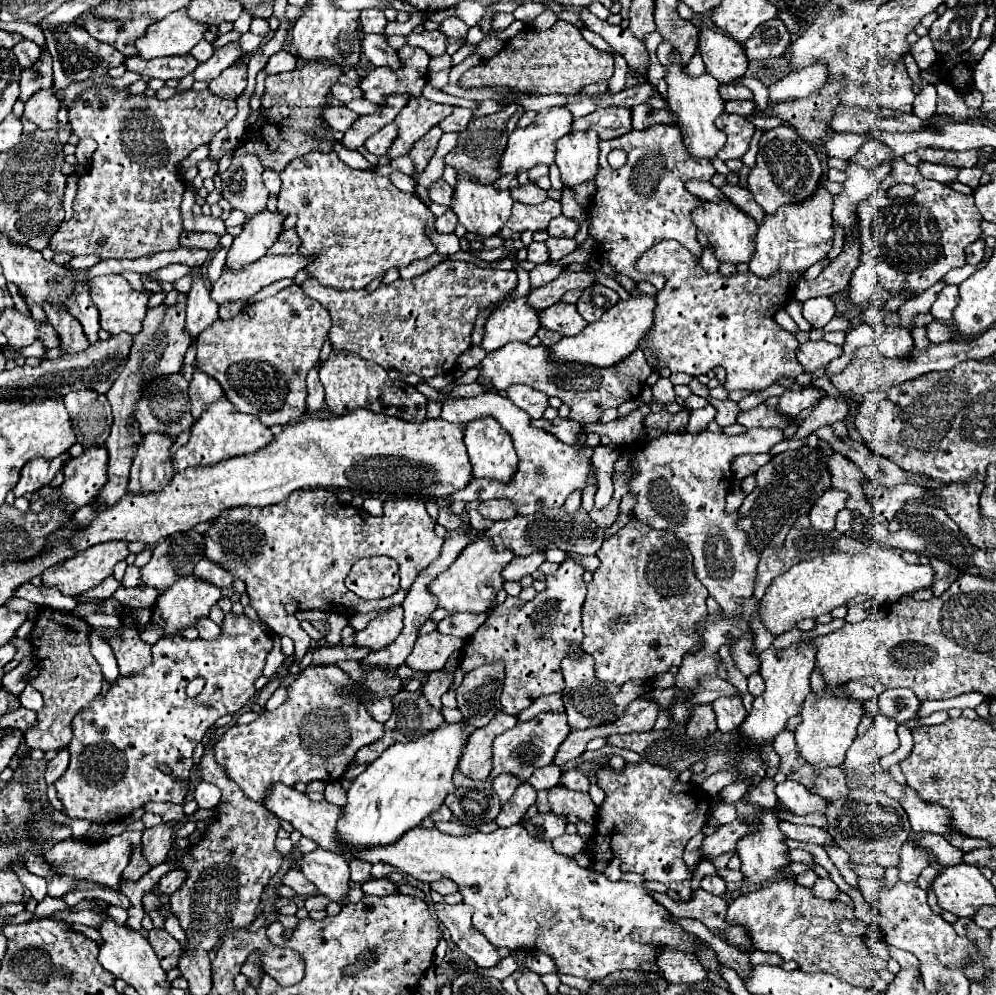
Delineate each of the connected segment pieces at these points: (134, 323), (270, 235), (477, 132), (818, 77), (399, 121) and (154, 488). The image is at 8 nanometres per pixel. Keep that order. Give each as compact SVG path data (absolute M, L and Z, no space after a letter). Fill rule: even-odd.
M120 274L96 276L88 282L92 302L100 312L100 326L110 334L138 334L148 310L148 296L130 288Z
M264 210L264 214L258 214L256 218L252 218L252 222L246 222L242 234L238 234L232 246L228 248L226 268L242 270L244 266L262 258L276 242L282 220L284 216L280 216L280 212Z
M508 104L504 110L496 112L496 114L490 114L490 116L482 116L482 122L480 120L474 120L470 122L468 130L460 134L460 140L458 140L458 146L444 156L444 164L446 166L452 166L456 172L468 172L472 176L474 182L480 182L480 184L492 184L496 178L500 178L500 172L496 170L498 162L500 162L500 154L504 154L504 146L506 146L506 140L508 140L508 132L506 132L506 122L510 120L512 114L516 112L522 112L524 108L520 104L512 106Z
M816 62L816 66L808 66L796 74L790 74L788 78L768 88L770 104L808 98L810 94L818 92L826 84L826 78L828 78L828 72L824 70L824 66L820 66L820 62Z
M412 98L412 102L408 102L394 120L394 124L398 126L398 136L384 156L388 160L406 156L412 150L414 142L418 142L432 126L436 126L450 112L452 106L448 104L434 104L426 98Z
M146 434L144 442L138 448L138 454L132 460L130 484L128 490L134 494L158 492L174 476L172 462L168 456L174 438L162 434Z

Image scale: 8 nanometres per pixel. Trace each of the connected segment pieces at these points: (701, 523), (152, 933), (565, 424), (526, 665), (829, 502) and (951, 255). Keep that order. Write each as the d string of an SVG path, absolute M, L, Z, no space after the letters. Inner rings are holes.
M750 428L740 436L712 432L668 432L628 448L628 464L634 474L628 478L630 494L636 496L632 514L654 530L670 530L694 556L694 574L726 614L738 612L738 600L754 592L758 554L748 546L746 534L736 528L736 514L724 512L724 498L730 488L730 464L742 454L768 452L784 440L782 430Z
M163 928L152 929L149 931L149 942L164 971L168 972L177 967L181 945L176 939Z
M554 418L554 420L532 420L532 424L536 428L544 428L548 432L552 432L556 438L560 438L566 444L576 444L576 434L582 430L582 424L572 420L572 418Z
M566 558L560 564L558 574L546 576L544 592L538 592L536 598L530 602L508 596L466 640L458 664L464 674L490 662L504 664L506 676L500 704L506 714L516 716L526 710L536 698L564 690L560 662L566 656L580 656L584 638L580 626L580 612L586 598L586 584L582 580L582 574L584 566L576 564L572 558Z
M826 490L826 492L816 500L816 506L812 506L814 510L808 514L808 516L810 516L810 522L812 522L812 528L824 530L824 532L826 532L826 530L832 530L832 528L834 528L836 514L844 508L846 498L848 498L848 494L844 494L844 492Z
M894 158L892 172L880 182L876 194L860 202L858 206L858 220L860 220L860 264L852 272L850 280L850 298L856 306L868 308L872 302L886 304L890 298L898 294L920 294L934 286L946 272L960 268L966 264L964 248L978 240L980 232L980 212L976 210L972 196L964 196L950 188L948 184L922 178L916 166L910 166L904 158ZM904 182L916 186L916 194L910 200L894 200L888 198L888 188Z

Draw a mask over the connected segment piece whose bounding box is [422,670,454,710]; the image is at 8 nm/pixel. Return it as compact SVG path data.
M440 670L440 672L432 672L428 676L428 682L422 686L422 694L426 696L428 704L436 710L442 710L442 694L448 692L450 684L452 684L452 672L446 672L446 670Z

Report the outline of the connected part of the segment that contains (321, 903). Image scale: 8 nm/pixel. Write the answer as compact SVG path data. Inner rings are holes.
M318 894L318 896L306 898L304 908L306 908L308 912L312 912L312 910L324 910L328 904L330 904L330 898L324 898L324 894Z

